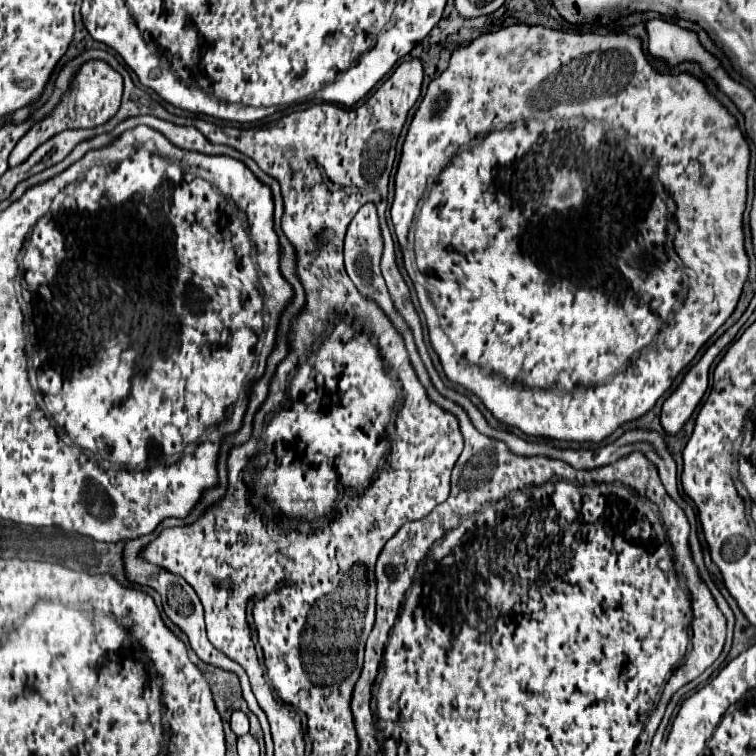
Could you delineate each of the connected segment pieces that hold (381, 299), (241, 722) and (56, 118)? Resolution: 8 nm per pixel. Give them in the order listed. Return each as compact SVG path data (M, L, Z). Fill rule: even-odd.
M367 203L363 205L357 215L353 217L353 221L349 223L349 229L347 229L347 237L345 237L345 269L347 269L347 275L351 277L351 281L355 283L355 287L367 295L367 297L373 297L379 307L387 313L387 317L391 319L391 323L401 331L401 335L405 337L405 345L407 345L407 351L409 351L409 357L413 361L413 367L417 367L417 375L421 377L421 383L431 383L431 377L419 357L419 351L417 351L417 345L415 345L415 339L413 339L413 333L409 329L409 325L405 323L405 319L399 315L399 311L395 309L393 305L393 299L387 291L387 285L385 285L385 279L381 275L381 269L379 269L379 261L381 261L381 253L383 253L383 237L381 237L381 227L379 227L379 217L377 217L377 207L373 203Z
M235 711L235 713L231 715L231 729L233 729L233 733L235 733L237 737L249 733L249 719L247 719L247 715L245 715L243 711Z
M89 61L85 63L79 73L73 79L71 89L63 95L61 103L57 105L57 109L45 117L41 123L33 125L29 129L29 133L17 143L17 147L13 149L11 157L9 157L9 165L17 167L23 161L27 161L27 157L47 139L51 139L53 135L65 131L65 129L91 129L91 127L99 127L103 123L107 123L113 113L117 113L119 105L121 105L121 95L123 95L123 77L109 67L105 61Z

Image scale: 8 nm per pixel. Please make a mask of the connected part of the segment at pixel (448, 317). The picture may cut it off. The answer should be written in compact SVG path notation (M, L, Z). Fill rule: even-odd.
M511 25L497 33L481 35L467 47L455 49L449 67L429 83L427 93L409 125L401 163L395 175L394 199L390 208L397 240L403 251L404 267L414 284L426 318L430 342L445 369L445 375L453 383L461 383L463 387L471 389L499 421L519 427L527 435L553 437L579 443L603 441L623 423L645 415L655 405L655 401L671 387L677 373L691 363L691 359L707 343L707 339L729 319L739 301L743 283L749 273L749 259L743 241L743 211L747 199L749 159L751 159L749 145L745 143L745 137L737 127L735 117L731 117L727 109L715 97L709 95L707 87L689 73L681 75L657 73L643 55L641 41L625 33L605 37L595 33L571 35L565 31L553 31L545 27ZM587 119L603 119L617 129L611 129L603 121L587 121ZM621 129L637 137L639 145L645 149L647 155L651 151L651 157L657 161L659 179L666 193L677 203L677 209L673 213L673 219L677 223L673 245L683 261L689 283L689 289L683 299L681 289L685 275L682 269L677 269L679 267L677 259L669 255L671 253L667 245L669 213L663 197L659 195L661 187L657 183L657 175L653 171L649 175L643 175L643 159L631 153L633 143L629 141L629 135ZM559 171L573 171L573 173L565 173L565 177L561 177L561 185L557 185L559 189L559 221L557 221L555 211L547 203L547 195L551 191L549 187L551 177L557 175ZM667 259L671 259L669 261L671 265L661 265L661 261ZM535 389L539 391L543 389L543 393L537 395Z

